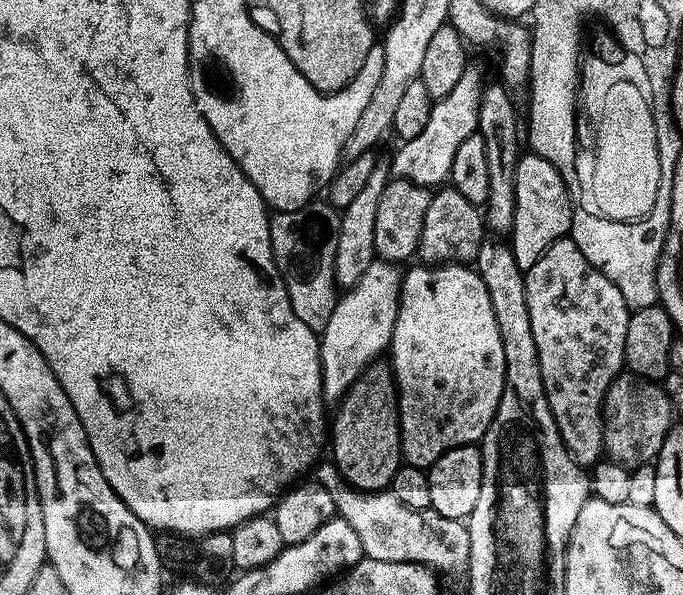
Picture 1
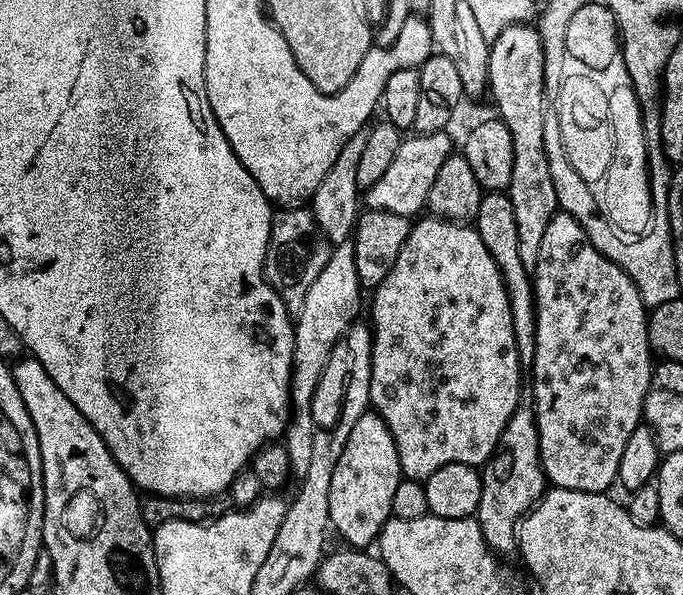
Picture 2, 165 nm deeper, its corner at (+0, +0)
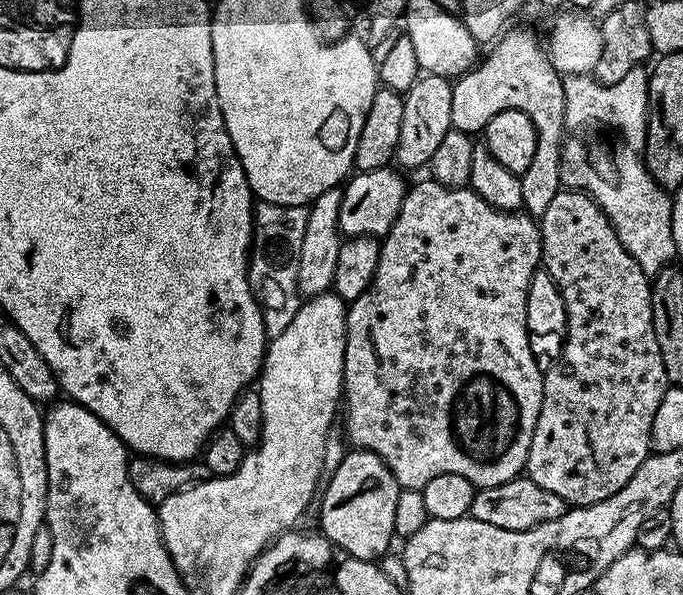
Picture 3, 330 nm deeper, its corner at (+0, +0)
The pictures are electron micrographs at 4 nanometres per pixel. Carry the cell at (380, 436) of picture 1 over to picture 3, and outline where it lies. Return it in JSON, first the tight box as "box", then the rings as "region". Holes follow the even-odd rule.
{"box":[318,448,401,561],"region":[[[364,448],[345,451],[344,460],[327,477],[318,500],[319,531],[354,558],[375,561],[391,549],[388,547],[394,541],[394,510],[401,490],[400,483],[378,454]]]}

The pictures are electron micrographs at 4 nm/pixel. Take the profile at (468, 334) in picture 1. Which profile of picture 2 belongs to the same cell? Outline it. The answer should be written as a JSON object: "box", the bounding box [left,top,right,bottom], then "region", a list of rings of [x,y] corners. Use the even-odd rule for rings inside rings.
{"box":[370,214,522,482],"region":[[[431,214],[425,215],[420,219],[417,219],[415,223],[413,223],[410,234],[406,238],[406,242],[402,242],[402,250],[398,250],[398,258],[394,258],[394,266],[390,269],[390,274],[386,274],[386,278],[382,278],[382,282],[371,293],[372,320],[370,319],[370,327],[372,329],[372,373],[370,374],[370,404],[375,412],[384,419],[386,426],[390,430],[390,434],[394,438],[394,446],[398,450],[398,458],[400,459],[401,473],[409,480],[423,482],[430,478],[430,474],[434,474],[434,470],[442,470],[442,466],[446,466],[447,464],[470,464],[473,466],[487,465],[488,460],[492,456],[492,451],[498,446],[500,435],[506,426],[506,422],[510,422],[514,410],[520,407],[522,403],[522,397],[520,397],[520,371],[522,371],[522,365],[520,362],[520,355],[518,354],[518,346],[514,342],[514,322],[512,321],[512,311],[510,310],[510,302],[506,294],[504,279],[498,270],[498,266],[494,262],[494,258],[490,258],[490,250],[486,250],[486,242],[482,242],[482,238],[471,223],[442,220],[440,217]]]}

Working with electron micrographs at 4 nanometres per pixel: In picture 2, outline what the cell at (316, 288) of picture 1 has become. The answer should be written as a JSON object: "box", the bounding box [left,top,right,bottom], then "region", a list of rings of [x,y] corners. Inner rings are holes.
{"box":[264,207,330,318],"region":[[[311,207],[280,208],[273,211],[264,259],[264,276],[278,298],[282,298],[289,316],[295,318],[300,315],[302,302],[306,302],[306,290],[310,290],[310,282],[314,282],[322,266],[326,266],[329,251],[330,245],[321,237]]]}

